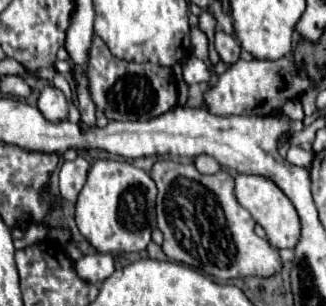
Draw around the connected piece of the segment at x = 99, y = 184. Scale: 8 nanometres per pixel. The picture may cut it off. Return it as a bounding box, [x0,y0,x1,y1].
[75,160,157,254]

